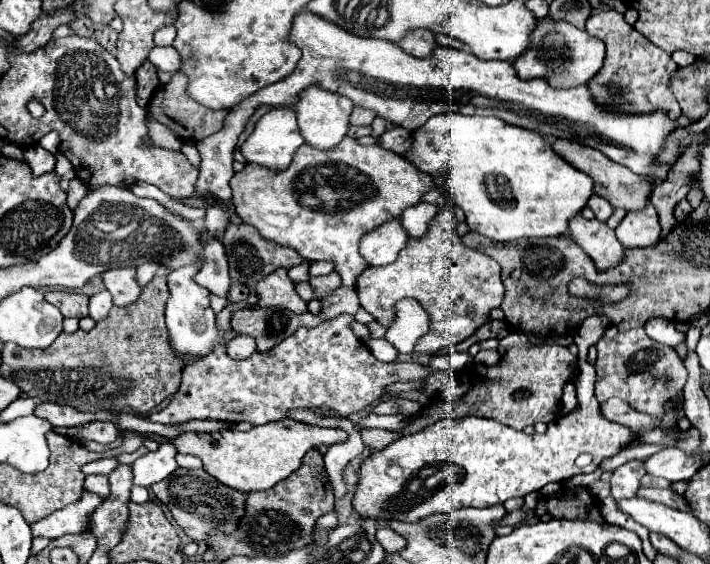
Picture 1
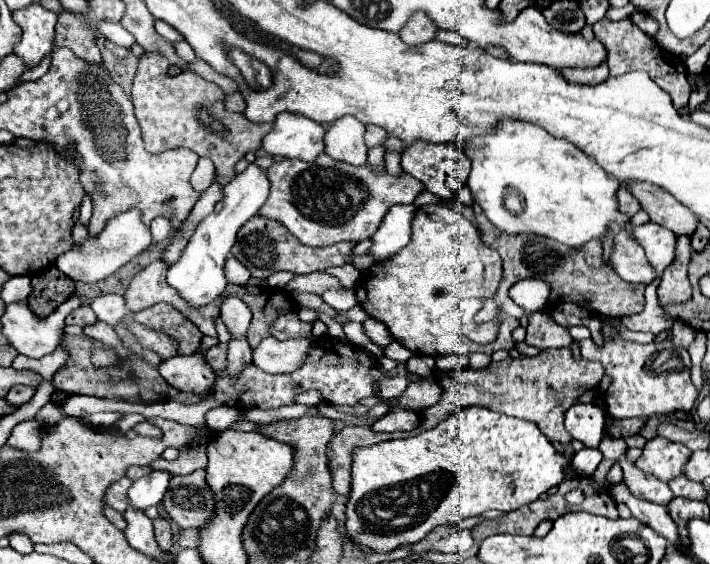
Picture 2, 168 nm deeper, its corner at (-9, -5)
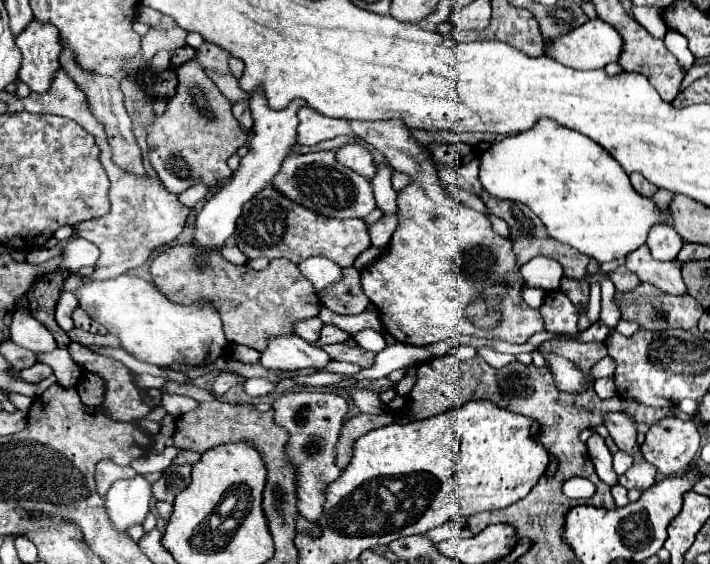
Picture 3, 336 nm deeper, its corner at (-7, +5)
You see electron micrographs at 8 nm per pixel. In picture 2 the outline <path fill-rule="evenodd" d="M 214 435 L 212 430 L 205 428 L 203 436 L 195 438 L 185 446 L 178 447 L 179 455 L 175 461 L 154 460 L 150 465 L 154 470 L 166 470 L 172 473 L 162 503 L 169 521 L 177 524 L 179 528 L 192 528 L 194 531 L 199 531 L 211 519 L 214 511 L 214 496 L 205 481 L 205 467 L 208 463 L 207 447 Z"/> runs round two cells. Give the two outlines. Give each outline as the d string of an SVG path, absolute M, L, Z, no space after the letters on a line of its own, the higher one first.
M205 428L203 436L178 447L179 455L175 461L154 460L150 467L154 470L169 471L172 475L187 475L205 469L208 463L207 447L214 435L212 430Z
M205 469L187 475L172 475L162 503L169 521L179 528L199 531L211 519L214 496L205 475Z

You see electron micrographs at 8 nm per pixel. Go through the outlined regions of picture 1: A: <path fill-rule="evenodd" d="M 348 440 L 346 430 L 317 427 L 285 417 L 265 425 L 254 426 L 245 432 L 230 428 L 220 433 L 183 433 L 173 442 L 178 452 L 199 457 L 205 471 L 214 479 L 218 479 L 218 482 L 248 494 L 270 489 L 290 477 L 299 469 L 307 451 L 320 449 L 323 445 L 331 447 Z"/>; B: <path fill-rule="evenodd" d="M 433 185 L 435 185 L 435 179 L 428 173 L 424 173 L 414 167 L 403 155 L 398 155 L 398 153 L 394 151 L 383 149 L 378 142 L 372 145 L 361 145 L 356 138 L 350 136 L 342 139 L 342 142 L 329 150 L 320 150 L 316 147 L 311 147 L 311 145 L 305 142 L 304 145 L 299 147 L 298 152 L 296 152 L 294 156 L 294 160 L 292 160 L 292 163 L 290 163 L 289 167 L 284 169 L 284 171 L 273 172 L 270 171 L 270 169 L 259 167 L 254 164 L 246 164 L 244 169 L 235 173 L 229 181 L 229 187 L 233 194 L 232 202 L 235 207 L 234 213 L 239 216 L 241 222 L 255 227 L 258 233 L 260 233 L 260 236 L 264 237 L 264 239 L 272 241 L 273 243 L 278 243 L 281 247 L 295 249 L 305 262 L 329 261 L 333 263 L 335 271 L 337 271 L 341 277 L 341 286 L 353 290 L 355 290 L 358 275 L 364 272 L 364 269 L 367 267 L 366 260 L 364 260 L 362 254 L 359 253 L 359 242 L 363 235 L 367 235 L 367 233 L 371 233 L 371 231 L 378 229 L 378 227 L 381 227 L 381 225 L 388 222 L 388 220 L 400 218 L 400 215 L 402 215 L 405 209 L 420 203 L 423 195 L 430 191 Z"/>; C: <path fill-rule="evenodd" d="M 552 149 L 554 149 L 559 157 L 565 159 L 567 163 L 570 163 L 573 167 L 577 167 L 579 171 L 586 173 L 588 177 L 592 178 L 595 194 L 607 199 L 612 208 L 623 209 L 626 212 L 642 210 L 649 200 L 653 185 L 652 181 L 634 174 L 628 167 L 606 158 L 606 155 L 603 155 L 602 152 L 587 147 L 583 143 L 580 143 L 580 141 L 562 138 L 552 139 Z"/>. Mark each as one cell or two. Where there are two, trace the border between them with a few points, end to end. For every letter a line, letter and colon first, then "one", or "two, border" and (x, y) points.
A: one
B: one
C: one

